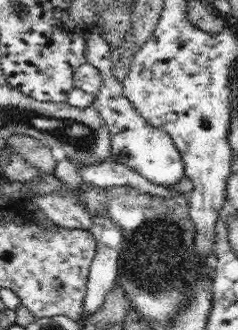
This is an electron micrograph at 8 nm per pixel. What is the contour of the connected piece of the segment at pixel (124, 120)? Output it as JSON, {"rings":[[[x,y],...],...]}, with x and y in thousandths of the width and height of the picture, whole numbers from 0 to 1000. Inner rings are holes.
{"rings":[[[387,88],[378,97],[349,100],[349,109],[366,127],[366,188],[412,209],[429,239],[424,264],[395,288],[387,312],[462,397],[475,485],[567,512],[584,530],[613,536],[647,558],[710,570],[714,561],[744,555],[777,533],[773,494],[744,442],[693,394],[609,367],[609,358],[592,355],[592,345],[521,285],[513,245],[475,227],[462,194],[466,142],[433,106],[408,88]]]}

